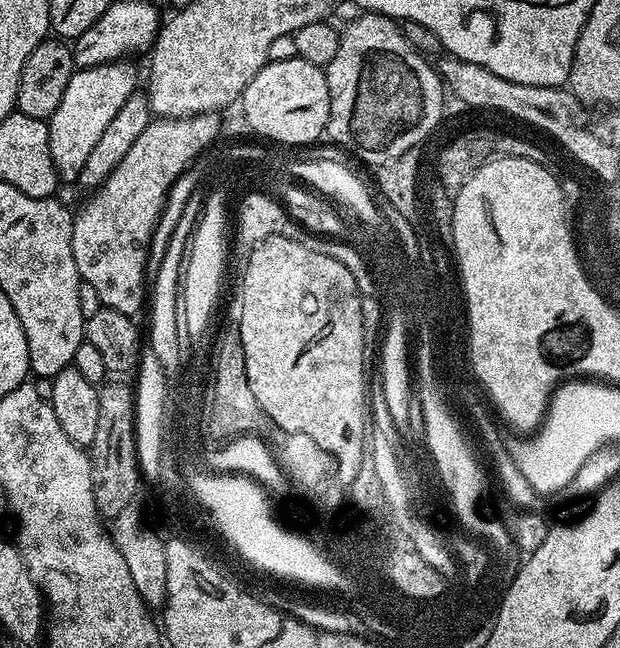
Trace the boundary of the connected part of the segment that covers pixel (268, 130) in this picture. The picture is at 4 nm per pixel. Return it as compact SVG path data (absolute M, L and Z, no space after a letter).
M299 58L265 64L262 71L246 86L242 97L244 120L249 124L249 129L253 133L264 132L268 136L280 136L280 140L312 140L313 136L320 134L321 124L325 124L325 112L330 112L330 94L324 73L324 68Z

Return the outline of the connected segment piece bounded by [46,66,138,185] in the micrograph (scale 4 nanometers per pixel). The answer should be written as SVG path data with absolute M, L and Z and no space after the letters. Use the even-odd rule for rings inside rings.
M101 66L98 68L82 68L73 71L70 82L66 86L66 94L62 94L62 102L58 102L58 110L47 120L48 141L50 142L50 158L54 162L57 181L76 184L82 170L86 166L86 158L98 146L98 138L110 126L114 114L122 106L122 102L131 92L137 91L136 76L124 66Z

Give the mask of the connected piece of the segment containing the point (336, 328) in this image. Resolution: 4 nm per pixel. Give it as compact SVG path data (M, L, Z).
M284 236L266 237L250 254L249 264L242 269L240 280L240 300L238 306L242 310L240 324L242 346L245 350L246 378L249 388L257 399L258 406L265 412L267 419L281 428L281 433L295 434L297 437L309 440L358 440L366 442L368 435L368 412L370 416L370 401L366 391L366 355L363 352L363 320L360 305L359 288L354 282L354 274L346 270L342 262L335 261L326 254L307 249L306 246L292 241Z

